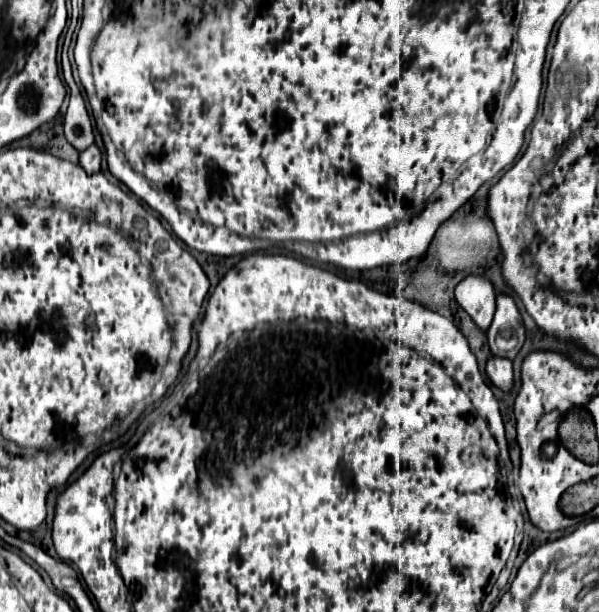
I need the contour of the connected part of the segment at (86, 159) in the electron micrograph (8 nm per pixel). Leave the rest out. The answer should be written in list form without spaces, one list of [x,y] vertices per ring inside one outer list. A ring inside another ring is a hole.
[[[93,143],[93,145],[87,147],[85,151],[81,151],[79,163],[81,163],[81,167],[83,167],[87,173],[99,171],[99,165],[101,165],[101,151],[99,151],[99,147]]]

